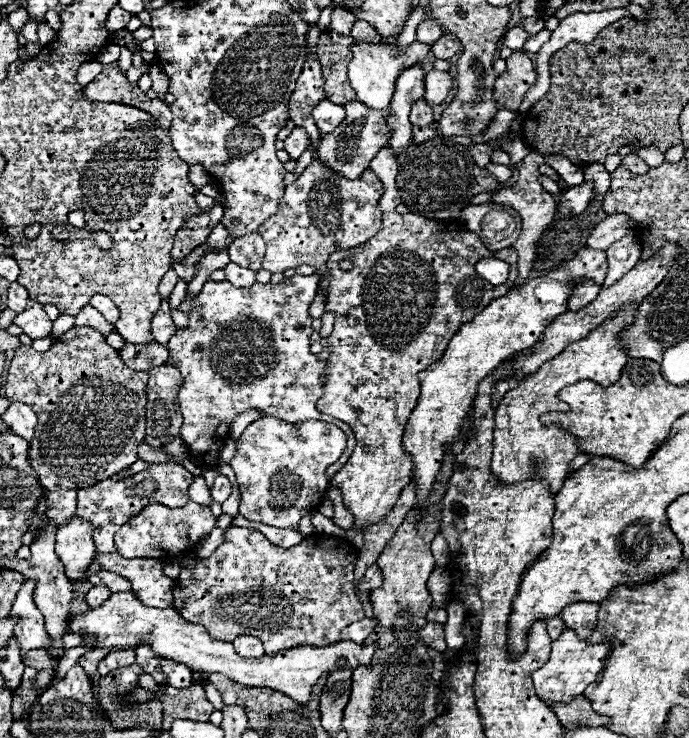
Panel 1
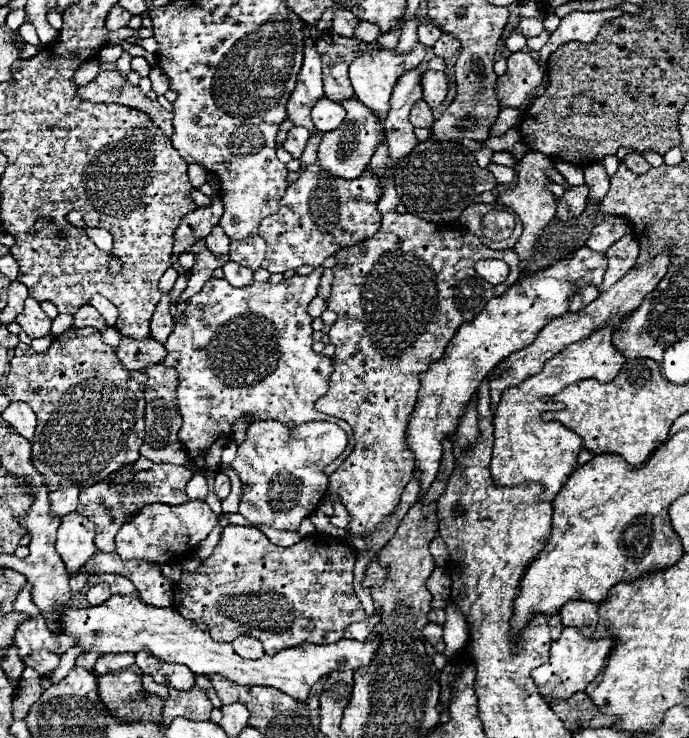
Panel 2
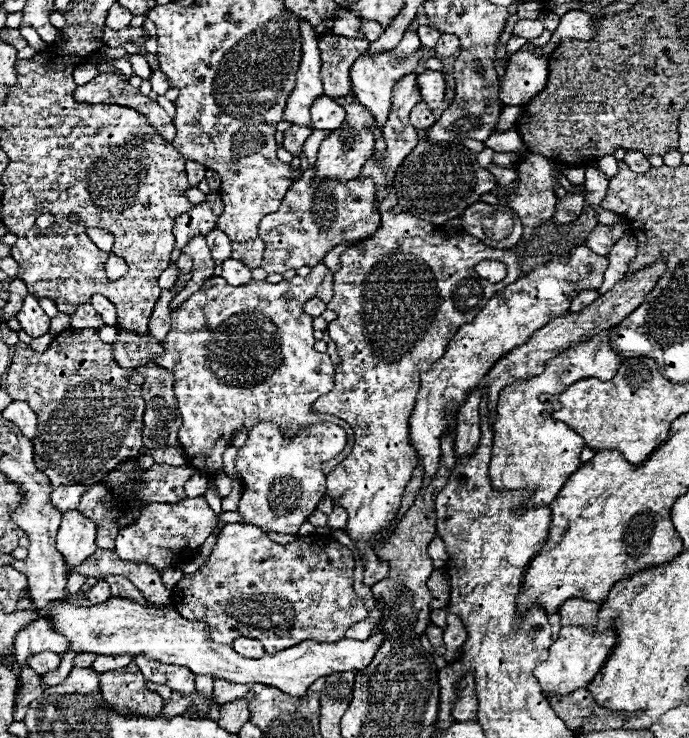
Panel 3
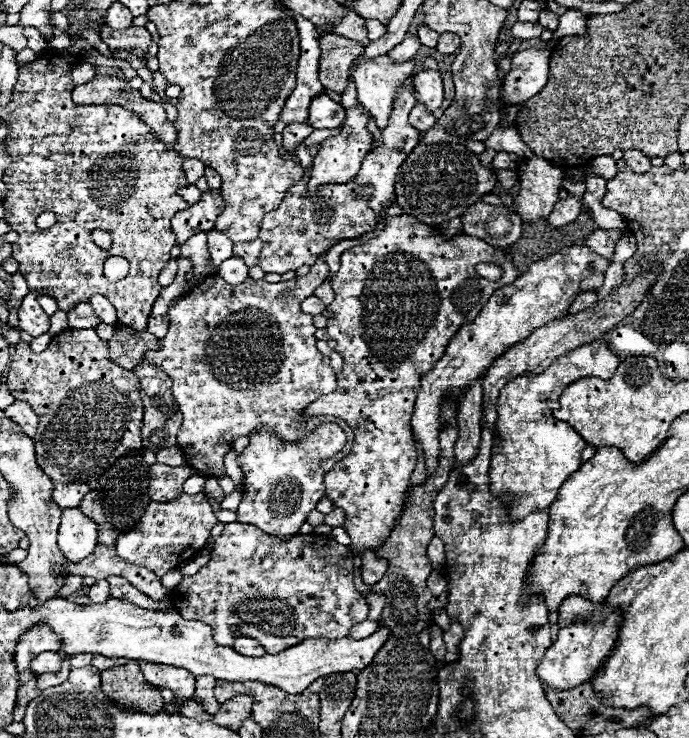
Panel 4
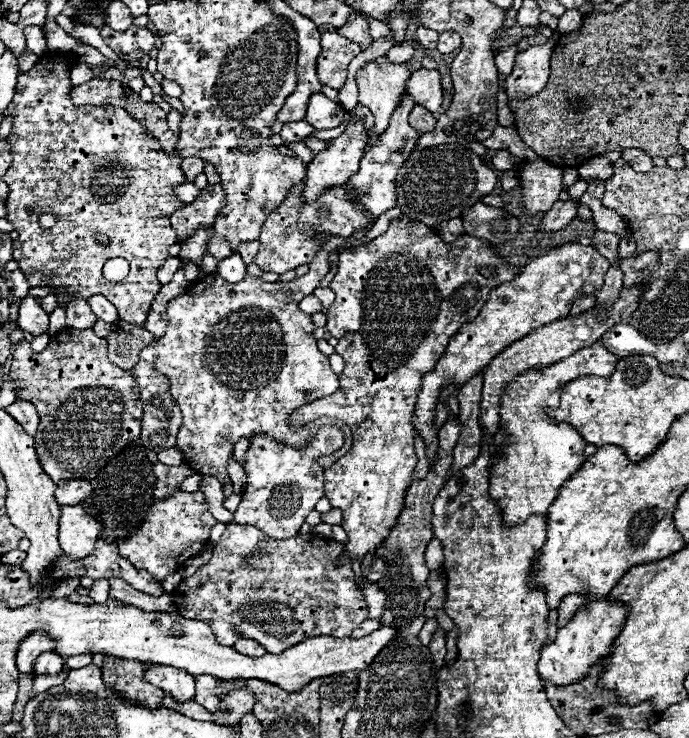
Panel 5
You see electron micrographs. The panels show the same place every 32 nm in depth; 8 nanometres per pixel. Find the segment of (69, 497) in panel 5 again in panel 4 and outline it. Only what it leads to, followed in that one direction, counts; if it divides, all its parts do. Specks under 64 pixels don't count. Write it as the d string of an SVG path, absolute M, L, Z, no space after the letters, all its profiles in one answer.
M74 482L74 484L60 484L56 486L56 490L52 492L54 502L64 510L64 508L78 508L82 496L86 496L86 492L90 490L88 484L82 482Z

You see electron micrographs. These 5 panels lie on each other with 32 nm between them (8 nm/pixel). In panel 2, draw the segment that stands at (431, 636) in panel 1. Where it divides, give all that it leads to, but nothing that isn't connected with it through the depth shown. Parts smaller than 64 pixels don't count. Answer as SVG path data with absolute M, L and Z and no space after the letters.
M430 622L430 624L426 624L426 628L422 628L422 638L426 640L426 642L430 642L434 648L436 648L436 652L444 652L444 648L446 648L446 644L444 644L444 640L442 640L442 626L438 626L438 624L434 624L434 622Z

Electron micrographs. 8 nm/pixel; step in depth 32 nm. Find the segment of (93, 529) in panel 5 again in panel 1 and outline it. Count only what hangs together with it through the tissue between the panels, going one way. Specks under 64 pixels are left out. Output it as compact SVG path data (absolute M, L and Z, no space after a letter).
M72 518L56 532L56 554L66 568L68 580L76 582L86 578L88 568L96 556L92 542L92 528L80 518Z

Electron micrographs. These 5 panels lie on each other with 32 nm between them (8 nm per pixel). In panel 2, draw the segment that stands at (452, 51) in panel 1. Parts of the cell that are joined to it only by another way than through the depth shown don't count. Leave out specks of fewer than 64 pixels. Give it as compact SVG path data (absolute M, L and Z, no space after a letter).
M442 34L442 38L434 44L434 54L438 58L452 58L460 50L460 40L454 34Z

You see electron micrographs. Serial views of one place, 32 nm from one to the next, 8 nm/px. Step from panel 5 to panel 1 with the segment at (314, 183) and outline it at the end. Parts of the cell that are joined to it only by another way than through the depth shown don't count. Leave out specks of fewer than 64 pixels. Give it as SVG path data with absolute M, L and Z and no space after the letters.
M358 100L346 104L346 112L348 112L346 120L334 132L322 136L318 154L326 166L334 168L334 172L340 172L342 176L358 178L364 174L364 170L368 170L370 160L380 152L380 148L390 146L392 130L386 126L386 120L392 112L390 110L384 110L384 112L370 110Z

